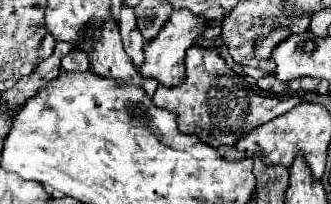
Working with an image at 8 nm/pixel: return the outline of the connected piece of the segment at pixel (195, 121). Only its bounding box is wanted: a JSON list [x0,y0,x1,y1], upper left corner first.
[153,45,299,147]

